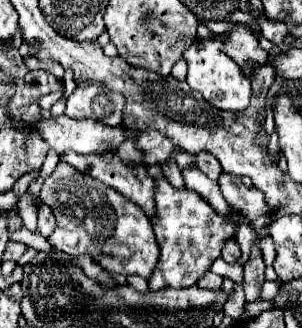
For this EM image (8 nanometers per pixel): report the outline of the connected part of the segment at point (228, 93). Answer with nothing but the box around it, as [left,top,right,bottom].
[184,39,250,111]

